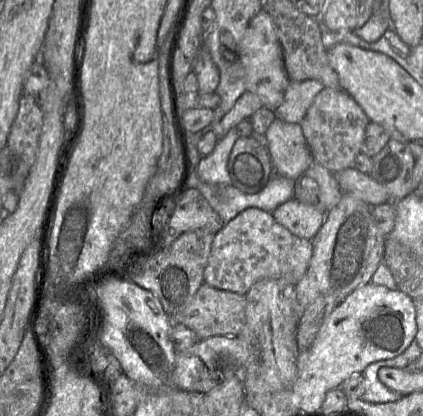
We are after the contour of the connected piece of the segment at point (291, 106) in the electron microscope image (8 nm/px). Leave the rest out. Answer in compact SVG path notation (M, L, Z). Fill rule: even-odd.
M314 79L289 81L282 104L274 111L276 118L300 124L316 94L324 88Z

